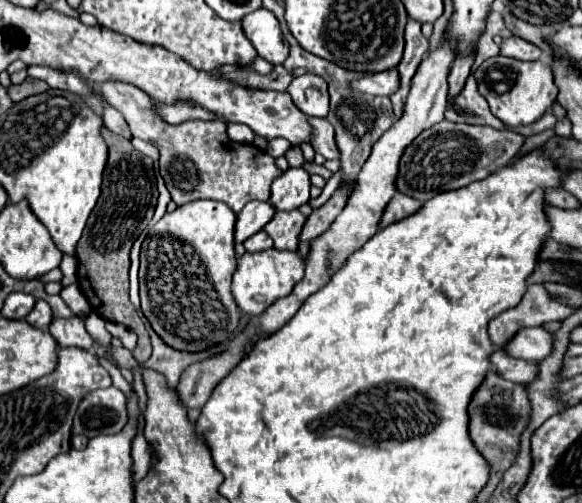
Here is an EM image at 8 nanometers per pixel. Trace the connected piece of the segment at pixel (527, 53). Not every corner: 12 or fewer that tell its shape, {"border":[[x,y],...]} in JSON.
{"border":[[521,38],[501,42],[501,56],[537,60],[541,50]]}

